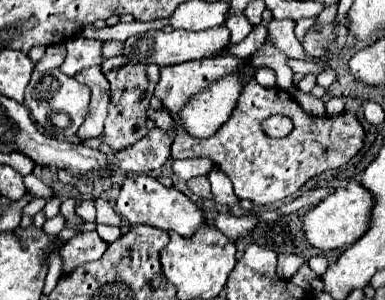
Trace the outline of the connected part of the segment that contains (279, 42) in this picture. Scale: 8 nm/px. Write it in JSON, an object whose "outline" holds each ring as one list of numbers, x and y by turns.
{"outline":[[271,20,267,30,269,30,269,40,279,48,283,50,289,58,299,58,299,60,305,60,305,62,317,62,317,64,323,64,323,72,331,70,329,62,325,58,313,58,309,54,305,54,301,42,295,38,295,22,293,20]]}

